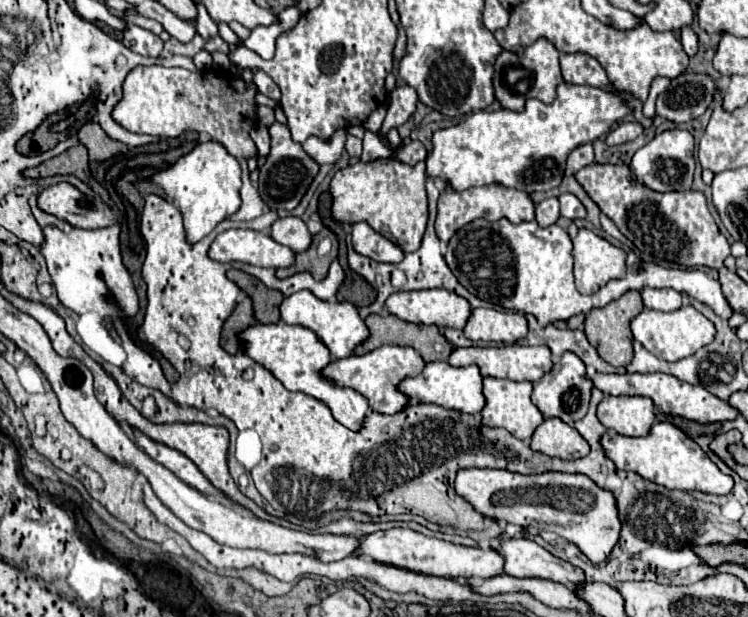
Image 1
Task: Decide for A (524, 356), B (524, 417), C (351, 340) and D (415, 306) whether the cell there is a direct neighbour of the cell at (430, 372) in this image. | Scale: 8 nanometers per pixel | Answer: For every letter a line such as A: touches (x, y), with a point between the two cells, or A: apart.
A: touches (466, 365)
B: touches (483, 394)
C: apart
D: apart

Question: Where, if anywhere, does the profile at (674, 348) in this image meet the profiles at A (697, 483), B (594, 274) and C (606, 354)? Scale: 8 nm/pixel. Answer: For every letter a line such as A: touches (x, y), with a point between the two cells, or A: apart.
A: apart
B: apart
C: touches (631, 322)

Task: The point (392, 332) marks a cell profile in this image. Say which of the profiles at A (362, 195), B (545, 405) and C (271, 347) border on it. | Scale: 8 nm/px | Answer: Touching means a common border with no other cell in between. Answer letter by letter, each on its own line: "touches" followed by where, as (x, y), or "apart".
A: apart
B: apart
C: apart

